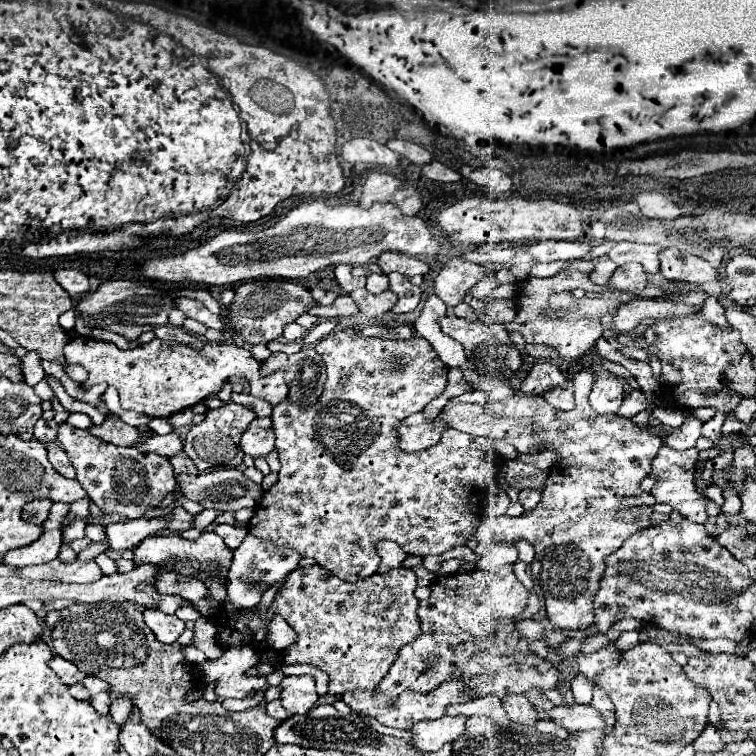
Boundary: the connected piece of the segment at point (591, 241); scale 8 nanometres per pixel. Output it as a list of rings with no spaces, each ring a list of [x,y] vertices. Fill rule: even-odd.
[[[587,219],[582,220],[582,236],[576,238],[578,242],[584,242],[590,246],[590,250],[586,253],[591,253],[598,243],[605,241],[606,223],[594,221],[587,224]]]

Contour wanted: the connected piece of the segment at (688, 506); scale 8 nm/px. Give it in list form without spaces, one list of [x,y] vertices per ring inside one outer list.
[[[684,466],[684,470],[686,472],[680,476],[676,476],[676,474],[668,474],[664,478],[660,476],[650,492],[658,502],[670,504],[672,510],[680,512],[684,518],[702,524],[708,518],[706,498],[702,498],[696,492],[694,476],[690,474],[690,468]]]

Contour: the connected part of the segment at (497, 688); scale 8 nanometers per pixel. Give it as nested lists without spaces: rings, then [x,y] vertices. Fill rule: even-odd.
[[[494,544],[478,560],[478,568],[490,570],[500,567],[494,572],[475,569],[468,589],[464,588],[464,582],[460,588],[460,572],[434,580],[430,584],[432,594],[420,602],[418,610],[422,636],[400,648],[396,662],[376,690],[396,698],[402,690],[432,692],[450,678],[460,680],[472,698],[492,694],[504,700],[506,696],[526,696],[532,688],[546,698],[548,690],[558,690],[560,694],[570,690],[570,686],[562,686],[560,670],[552,662],[532,654],[528,650],[528,640],[522,632],[518,632],[518,620],[526,608],[526,588],[516,578],[513,565],[510,565],[516,560],[516,546]],[[434,656],[436,662],[432,662]]]

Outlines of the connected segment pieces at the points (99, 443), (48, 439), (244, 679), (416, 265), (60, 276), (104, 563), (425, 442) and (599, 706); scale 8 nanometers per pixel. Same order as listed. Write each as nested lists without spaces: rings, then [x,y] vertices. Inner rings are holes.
[[[68,422],[58,424],[58,442],[76,468],[76,480],[104,514],[118,512],[126,518],[140,518],[176,488],[174,468],[168,456],[158,456],[154,452],[144,454],[134,446],[116,446],[104,442],[102,438],[92,436],[90,430],[80,430]]]
[[[40,418],[36,422],[36,428],[34,428],[34,438],[42,444],[52,444],[56,442],[56,424],[54,422],[46,422],[44,418]]]
[[[250,646],[230,648],[218,660],[206,660],[198,668],[204,684],[214,684],[222,698],[246,698],[256,692],[266,692],[268,680],[264,676],[246,676],[246,670],[260,660],[258,650]]]
[[[384,252],[382,256],[378,256],[378,266],[382,268],[384,274],[390,274],[390,272],[400,272],[408,278],[416,276],[416,274],[426,274],[430,268],[426,262],[422,260],[416,260],[416,258],[410,258],[406,254],[398,254],[398,252]]]
[[[56,270],[54,278],[70,296],[82,296],[90,290],[88,276],[80,270]]]
[[[105,553],[99,554],[94,561],[100,566],[104,575],[117,573],[115,560],[109,558]]]
[[[424,412],[412,414],[398,428],[400,448],[404,452],[416,452],[416,450],[430,448],[440,440],[442,432],[448,428],[450,426],[446,424],[446,420],[442,420],[442,416],[436,416],[430,420]]]
[[[596,688],[590,706],[594,706],[594,708],[602,714],[602,718],[606,720],[606,730],[604,730],[604,734],[612,732],[612,726],[614,726],[614,704],[612,704],[610,696],[606,696],[606,692],[602,692],[602,688]]]

